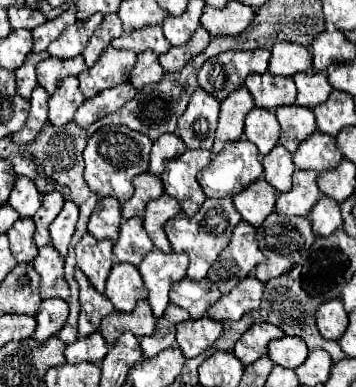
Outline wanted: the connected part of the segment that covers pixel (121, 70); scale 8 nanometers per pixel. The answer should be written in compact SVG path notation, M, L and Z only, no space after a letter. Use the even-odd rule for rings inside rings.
M108 45L104 49L104 55L100 55L100 59L96 61L96 65L78 75L84 97L92 99L104 89L126 83L134 63L136 63L136 53L114 49L112 45Z

